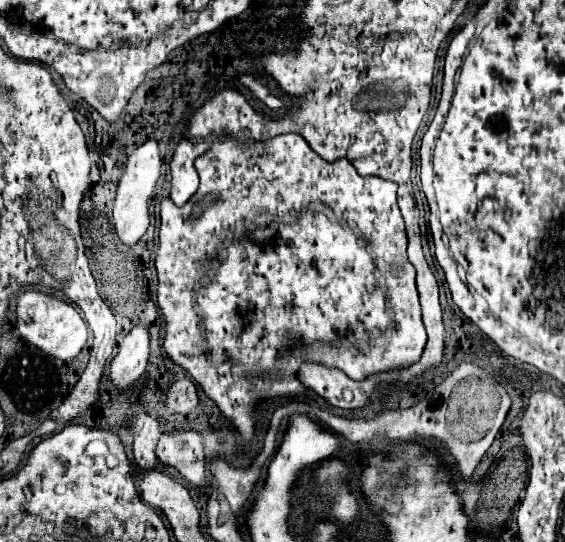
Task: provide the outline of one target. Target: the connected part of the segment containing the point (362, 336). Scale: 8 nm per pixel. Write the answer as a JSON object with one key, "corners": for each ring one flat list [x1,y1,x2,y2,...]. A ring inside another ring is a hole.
{"corners":[[282,134,282,136,276,136,266,142,256,142,256,140,242,142,234,136,220,136,218,140,212,142,212,146,202,156,196,158,196,170,200,176,200,186,198,186,196,194,182,208,176,206,170,198,164,198,160,204,162,224,160,224,160,248,156,254,156,270,158,270,158,282,160,282,158,284,158,306,166,320,164,350,170,356,170,360,174,364,178,364,180,368,184,368,192,376,192,380,202,386,204,394,222,408,224,416,232,422,232,426,238,430,238,434,244,440,250,440,254,436,256,420,253,415,255,415,255,405,259,399,289,394,300,395,308,390,297,379,297,372,302,362,320,362,328,368,342,370,346,376,350,376,354,380,366,380,372,374,404,370,410,364,420,360,424,346,426,346,426,330,424,330,422,316,420,316,420,302,418,302,418,292,416,292,416,270,410,264,407,256,408,236,400,208,396,204,396,188,398,186,394,182,378,178,378,176,362,178,356,172,356,168,344,158,326,162,318,154,314,154,308,148,306,140,302,140,302,136,298,136,298,134],[214,190,218,192,220,198,212,204],[198,280,202,280,202,288,196,292,196,306,198,306,198,310,196,310,194,308,194,288,198,288],[386,296,390,296,390,308,388,308]]}

